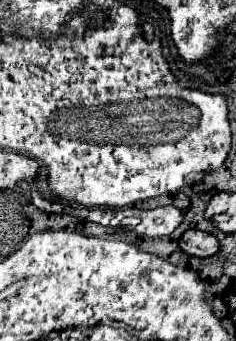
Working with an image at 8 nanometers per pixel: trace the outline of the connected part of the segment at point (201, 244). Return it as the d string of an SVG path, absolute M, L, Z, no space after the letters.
M186 230L178 244L186 254L198 256L198 258L210 258L210 256L218 254L218 250L220 250L218 238L208 232L202 232L202 230Z

